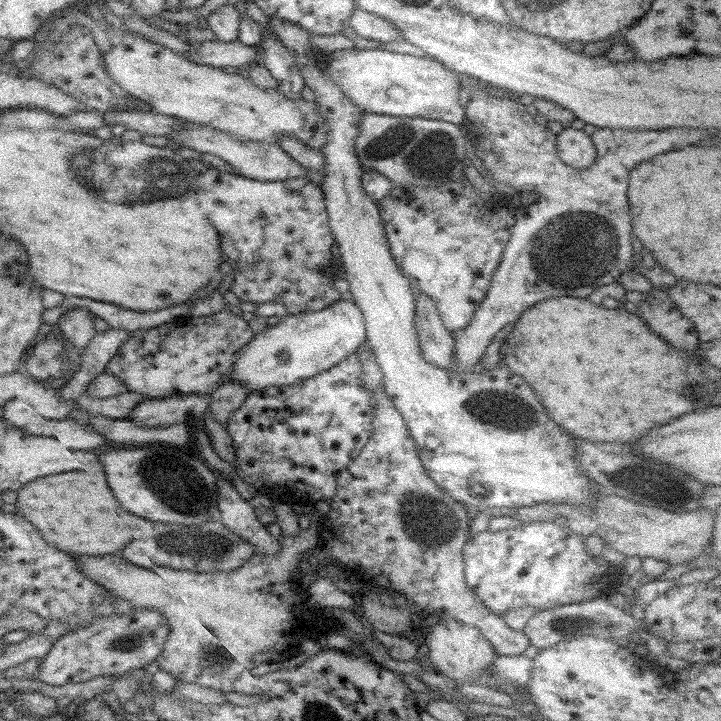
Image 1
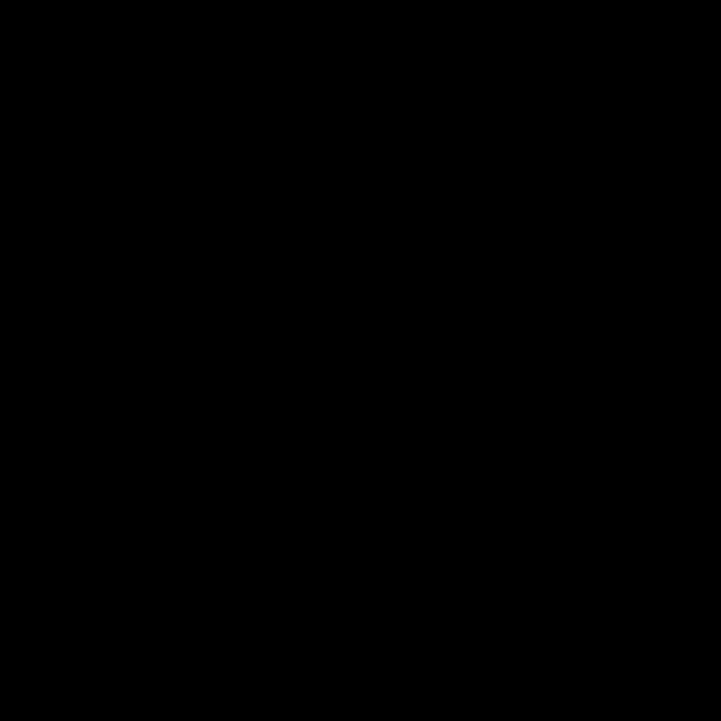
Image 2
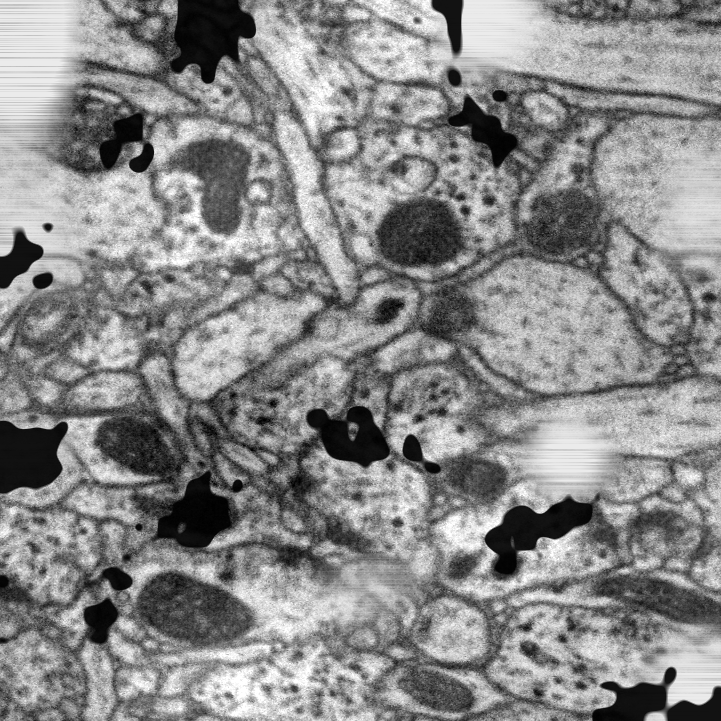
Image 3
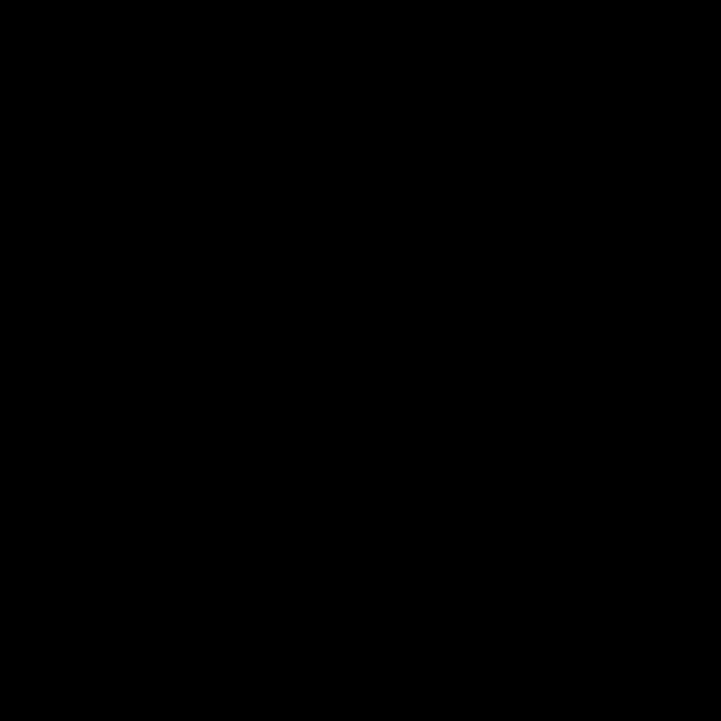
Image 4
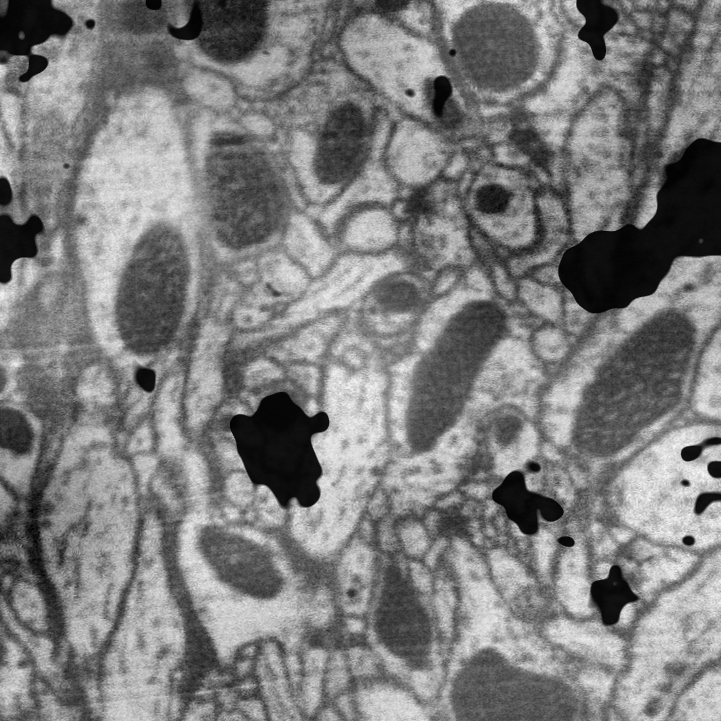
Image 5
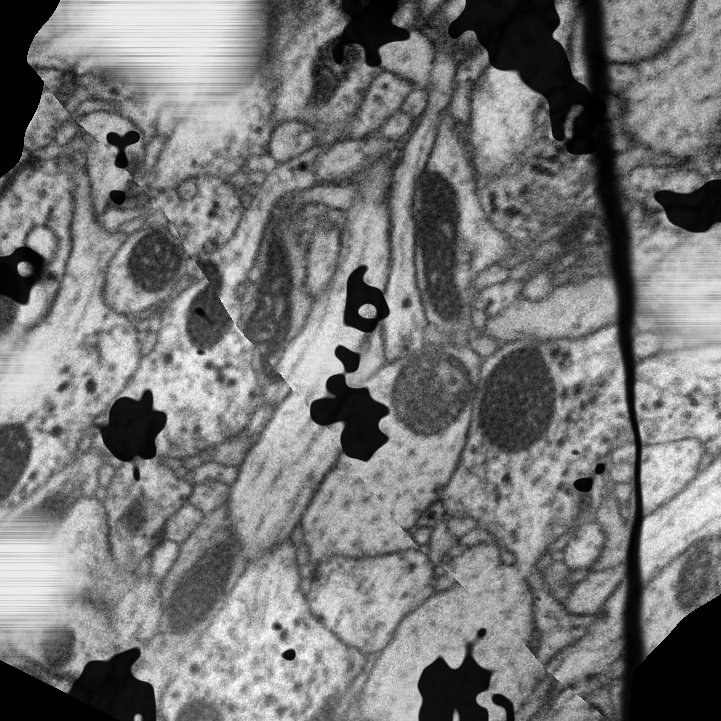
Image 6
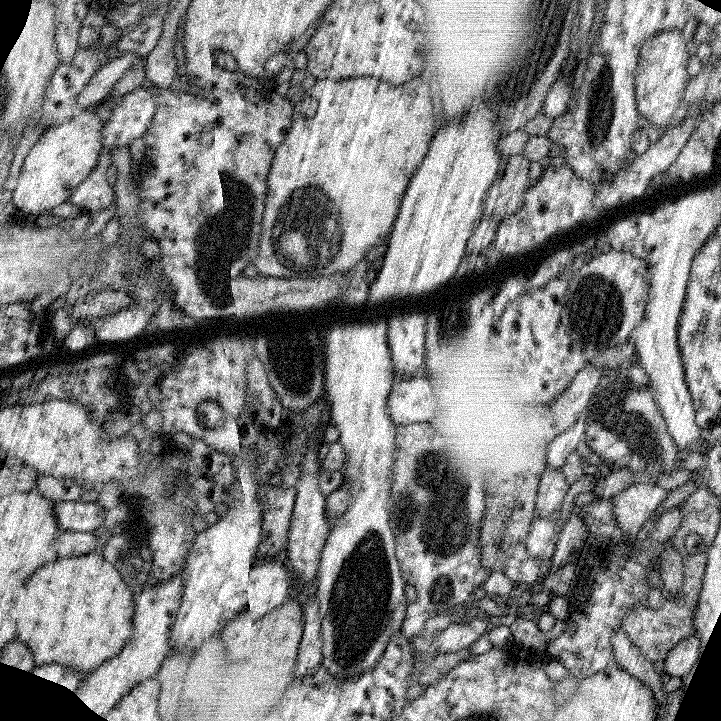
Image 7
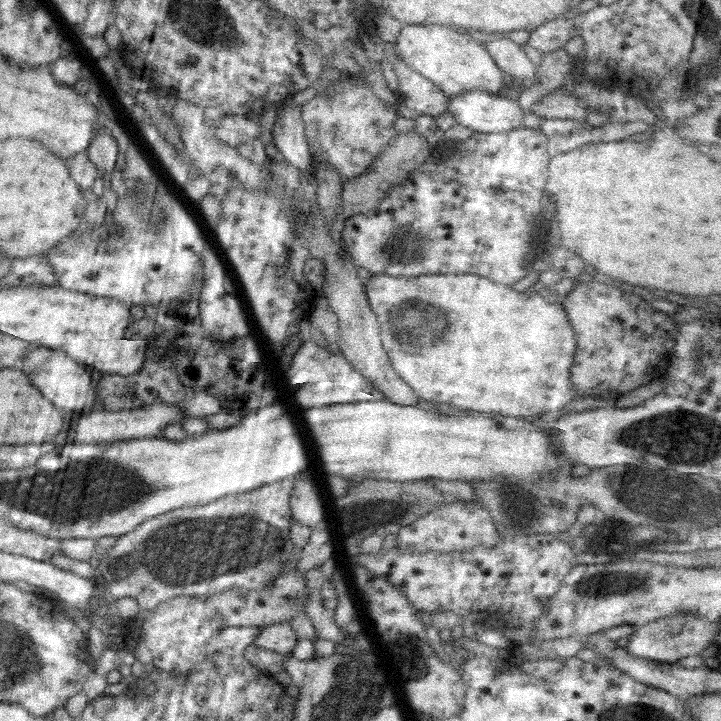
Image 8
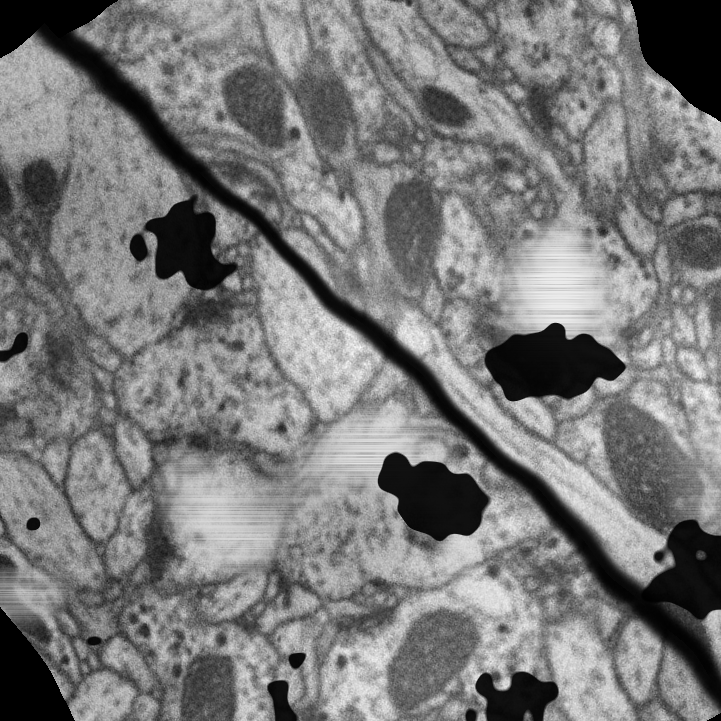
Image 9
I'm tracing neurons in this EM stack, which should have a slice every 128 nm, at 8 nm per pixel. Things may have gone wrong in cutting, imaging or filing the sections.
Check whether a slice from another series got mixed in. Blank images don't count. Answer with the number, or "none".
5

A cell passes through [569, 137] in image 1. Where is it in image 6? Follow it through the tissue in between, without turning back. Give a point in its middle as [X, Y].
[583, 548]

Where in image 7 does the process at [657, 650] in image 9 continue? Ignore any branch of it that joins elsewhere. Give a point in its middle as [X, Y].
[261, 590]

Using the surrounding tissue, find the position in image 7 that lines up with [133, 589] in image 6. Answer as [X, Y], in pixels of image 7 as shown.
[601, 20]

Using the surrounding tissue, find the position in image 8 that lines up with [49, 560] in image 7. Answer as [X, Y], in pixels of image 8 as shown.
[61, 163]

